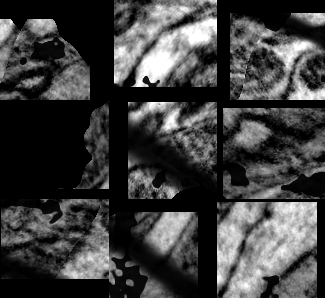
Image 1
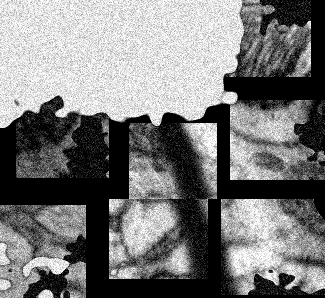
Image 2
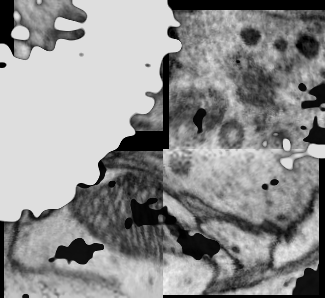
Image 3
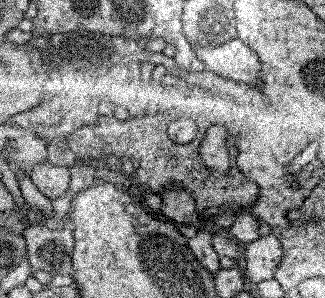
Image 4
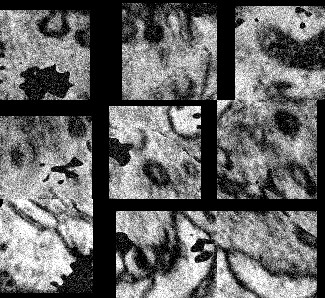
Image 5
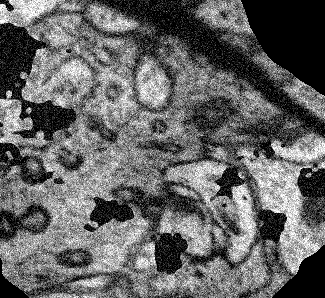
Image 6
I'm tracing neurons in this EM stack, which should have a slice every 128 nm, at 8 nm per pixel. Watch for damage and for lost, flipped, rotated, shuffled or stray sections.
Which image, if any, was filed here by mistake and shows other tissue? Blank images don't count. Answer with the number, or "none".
4

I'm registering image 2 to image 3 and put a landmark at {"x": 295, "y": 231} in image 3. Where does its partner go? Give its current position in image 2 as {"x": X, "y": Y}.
{"x": 155, "y": 221}

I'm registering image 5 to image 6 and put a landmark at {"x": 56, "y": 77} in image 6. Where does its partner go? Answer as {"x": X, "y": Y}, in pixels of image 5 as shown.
{"x": 148, "y": 42}

